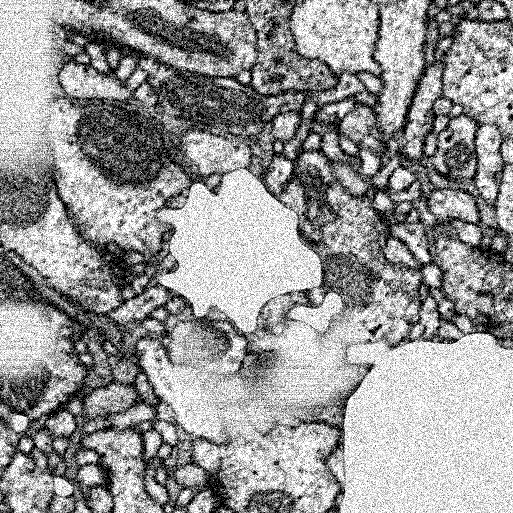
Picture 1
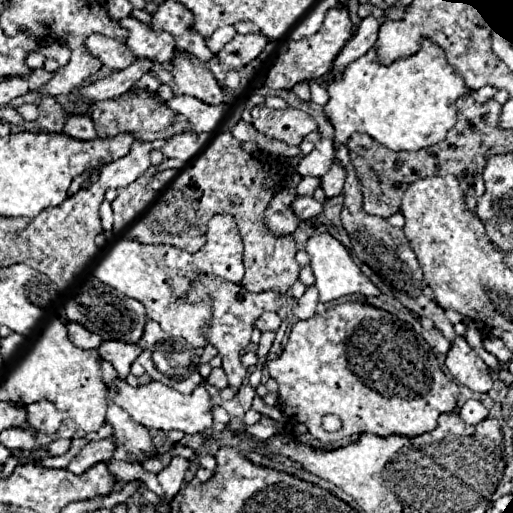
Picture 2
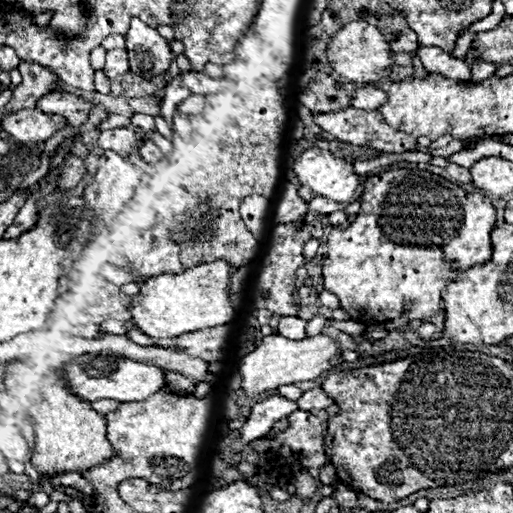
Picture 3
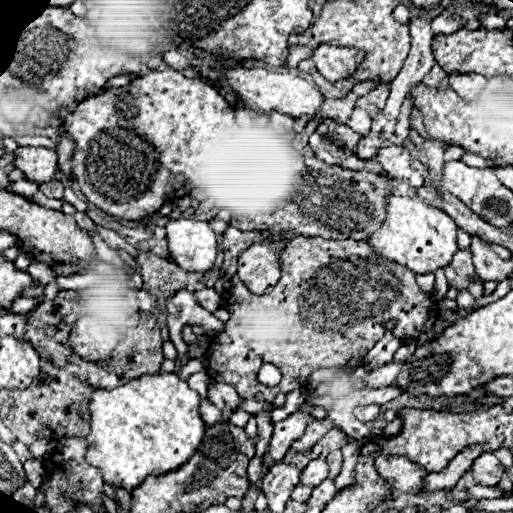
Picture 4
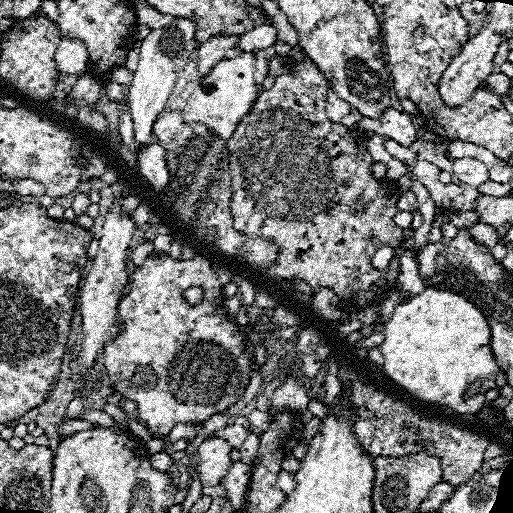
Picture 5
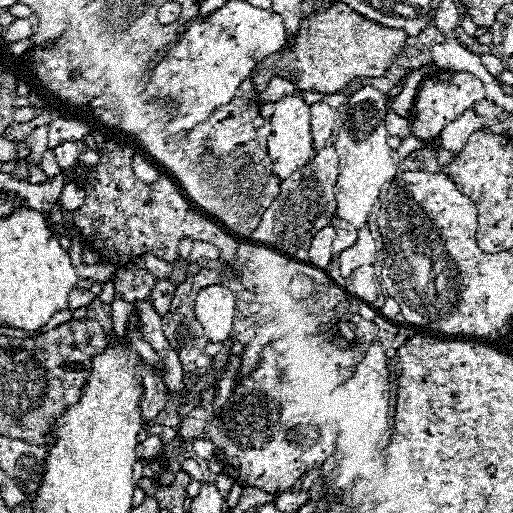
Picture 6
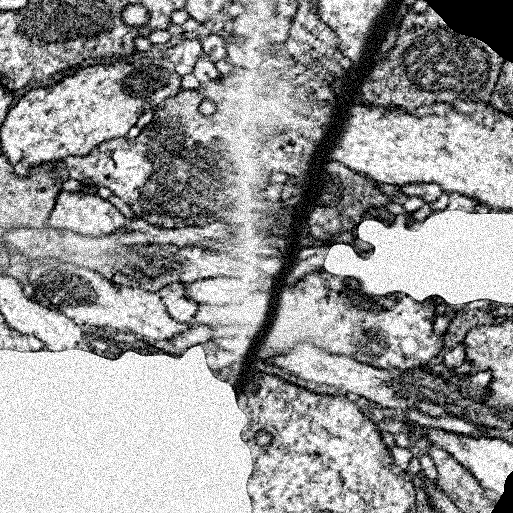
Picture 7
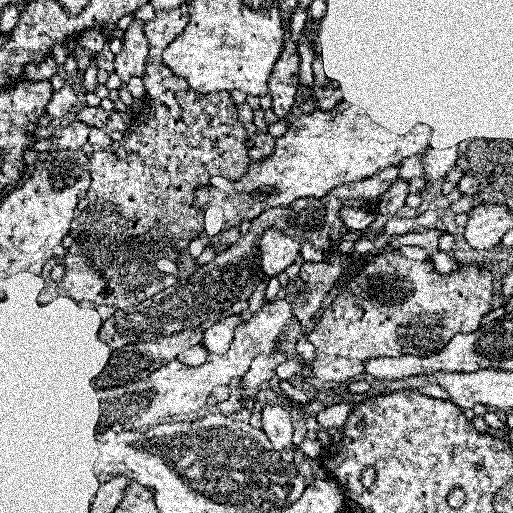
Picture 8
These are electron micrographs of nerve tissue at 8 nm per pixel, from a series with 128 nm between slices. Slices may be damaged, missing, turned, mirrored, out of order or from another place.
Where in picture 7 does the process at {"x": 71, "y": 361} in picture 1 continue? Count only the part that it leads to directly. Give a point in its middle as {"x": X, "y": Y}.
{"x": 326, "y": 458}

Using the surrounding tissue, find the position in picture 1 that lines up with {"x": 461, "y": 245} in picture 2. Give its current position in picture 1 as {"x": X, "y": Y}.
{"x": 197, "y": 30}

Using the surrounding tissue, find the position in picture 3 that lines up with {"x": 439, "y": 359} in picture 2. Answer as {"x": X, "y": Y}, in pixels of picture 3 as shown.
{"x": 459, "y": 187}

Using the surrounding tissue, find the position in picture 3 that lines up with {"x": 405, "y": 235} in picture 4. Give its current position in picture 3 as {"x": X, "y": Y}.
{"x": 178, "y": 297}

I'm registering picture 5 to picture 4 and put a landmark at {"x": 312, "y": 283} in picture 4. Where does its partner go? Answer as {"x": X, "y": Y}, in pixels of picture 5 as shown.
{"x": 276, "y": 202}

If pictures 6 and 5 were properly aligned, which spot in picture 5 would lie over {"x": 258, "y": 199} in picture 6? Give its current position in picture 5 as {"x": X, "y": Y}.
{"x": 245, "y": 158}

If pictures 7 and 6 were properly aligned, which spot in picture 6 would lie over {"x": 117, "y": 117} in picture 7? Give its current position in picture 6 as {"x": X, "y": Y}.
{"x": 180, "y": 110}

